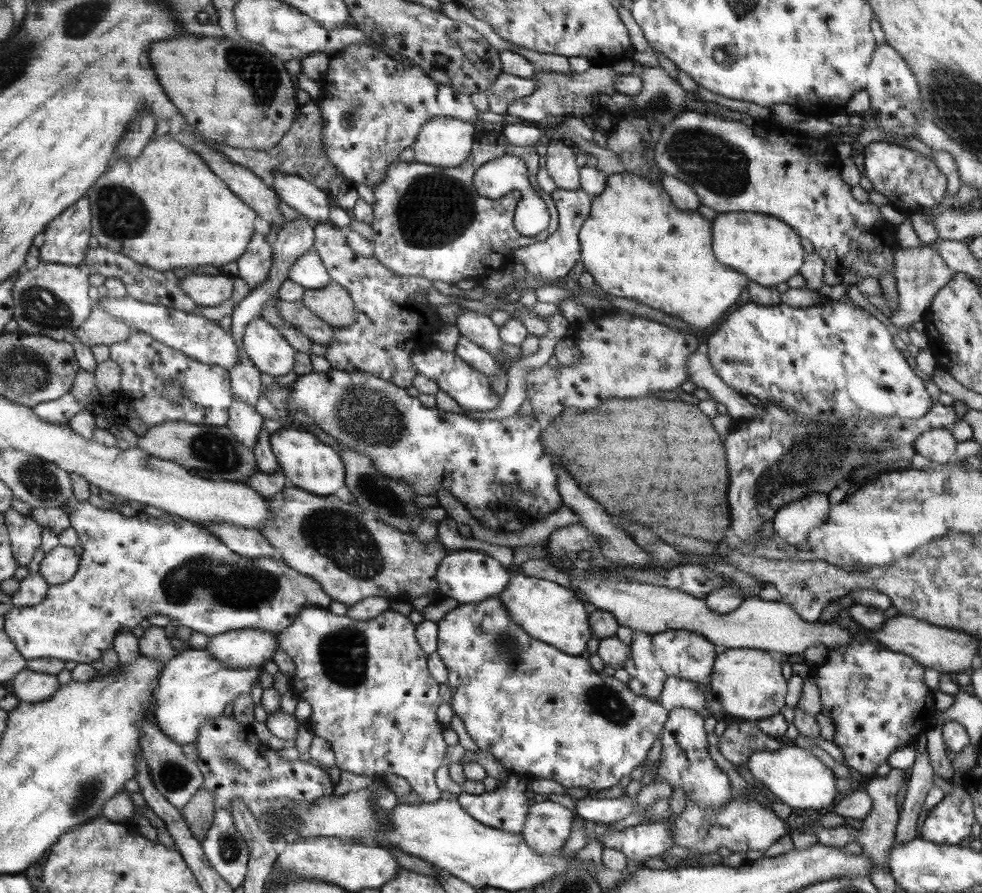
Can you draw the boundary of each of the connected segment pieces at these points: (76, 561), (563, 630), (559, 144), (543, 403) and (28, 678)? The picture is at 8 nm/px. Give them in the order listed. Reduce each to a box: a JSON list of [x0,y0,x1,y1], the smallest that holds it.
[[42,545,82,586],[499,572,592,656],[546,141,581,191],[526,309,698,421],[10,670,64,703]]

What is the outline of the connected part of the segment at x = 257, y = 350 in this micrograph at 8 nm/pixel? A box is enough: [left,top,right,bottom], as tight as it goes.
[244,318,294,376]

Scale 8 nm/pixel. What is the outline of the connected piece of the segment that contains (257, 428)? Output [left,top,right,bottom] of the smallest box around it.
[227,399,264,452]

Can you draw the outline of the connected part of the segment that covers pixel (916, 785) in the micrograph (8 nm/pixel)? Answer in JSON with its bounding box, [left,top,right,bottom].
[896,749,935,844]

